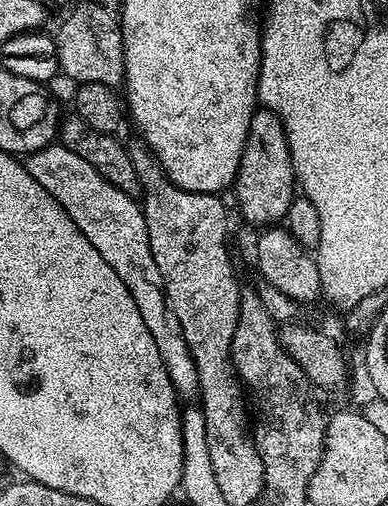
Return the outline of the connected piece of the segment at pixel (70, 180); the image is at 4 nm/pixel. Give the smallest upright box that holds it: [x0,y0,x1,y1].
[24,144,201,399]

